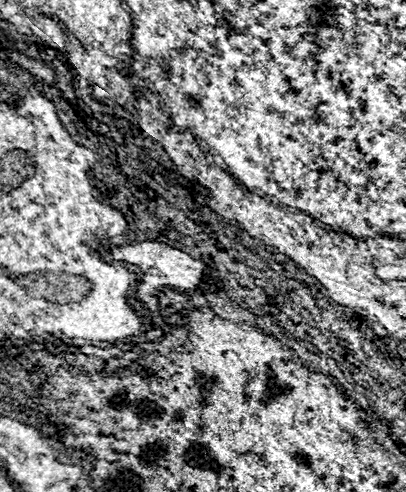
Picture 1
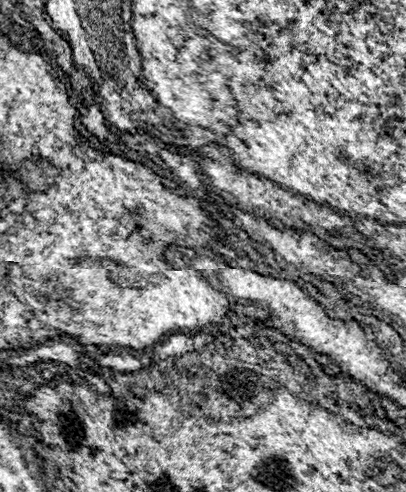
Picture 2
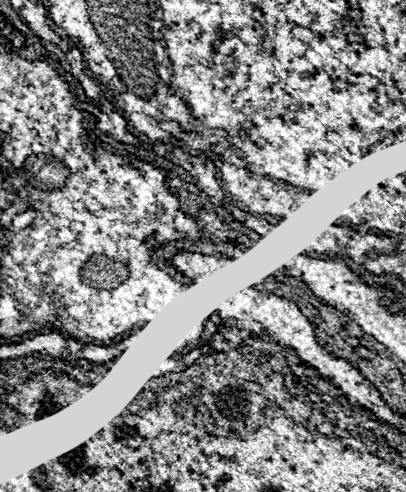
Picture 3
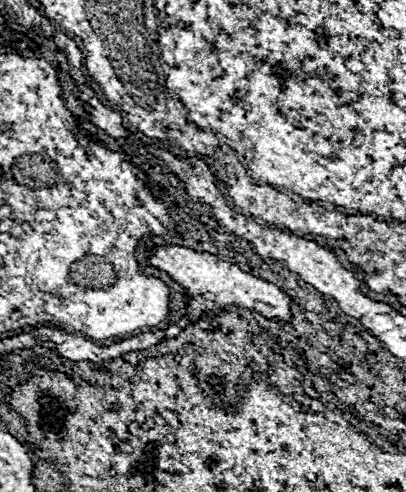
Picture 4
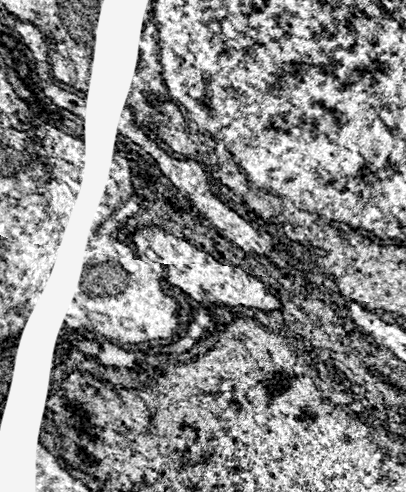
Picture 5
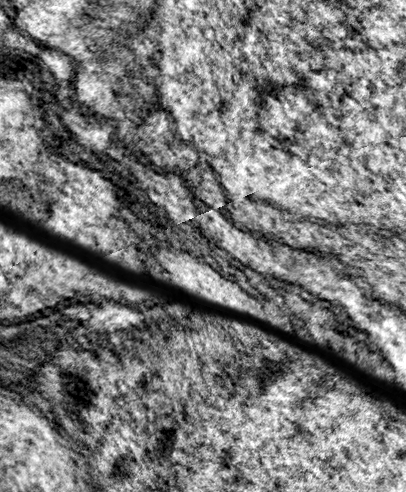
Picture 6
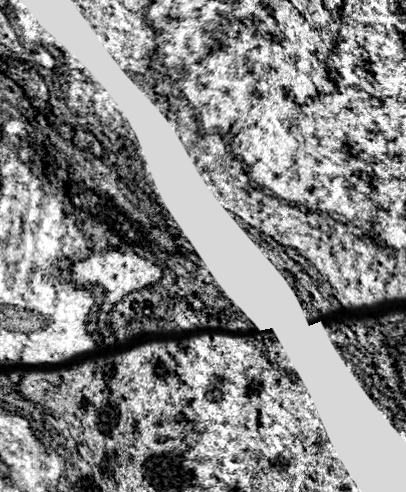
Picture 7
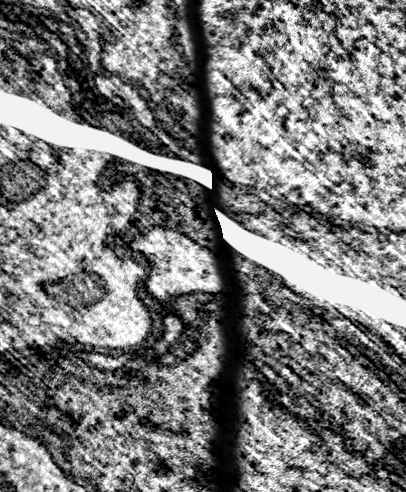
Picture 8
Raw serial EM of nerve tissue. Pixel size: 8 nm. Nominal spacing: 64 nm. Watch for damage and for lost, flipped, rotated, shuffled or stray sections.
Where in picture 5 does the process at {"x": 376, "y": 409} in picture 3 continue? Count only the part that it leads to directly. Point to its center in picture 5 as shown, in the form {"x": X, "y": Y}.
{"x": 204, "y": 275}

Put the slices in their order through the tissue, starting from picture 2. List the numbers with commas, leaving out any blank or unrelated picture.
2, 3, 4, 6, 5, 8, 1, 7

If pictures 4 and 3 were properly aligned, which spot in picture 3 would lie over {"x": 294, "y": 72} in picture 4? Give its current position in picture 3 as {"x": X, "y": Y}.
{"x": 278, "y": 51}

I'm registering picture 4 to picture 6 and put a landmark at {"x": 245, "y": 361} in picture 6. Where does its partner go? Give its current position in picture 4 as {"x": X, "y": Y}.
{"x": 229, "y": 370}

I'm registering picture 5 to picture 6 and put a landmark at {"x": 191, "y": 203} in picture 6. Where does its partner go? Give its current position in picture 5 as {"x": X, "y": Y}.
{"x": 212, "y": 186}

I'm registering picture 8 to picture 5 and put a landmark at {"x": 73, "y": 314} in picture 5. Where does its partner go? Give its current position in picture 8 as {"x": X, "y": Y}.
{"x": 62, "y": 324}

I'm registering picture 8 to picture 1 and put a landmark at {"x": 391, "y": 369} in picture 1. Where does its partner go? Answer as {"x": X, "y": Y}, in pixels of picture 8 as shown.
{"x": 354, "y": 377}

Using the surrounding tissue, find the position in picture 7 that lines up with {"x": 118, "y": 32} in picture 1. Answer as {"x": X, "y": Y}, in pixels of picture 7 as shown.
{"x": 143, "y": 48}

